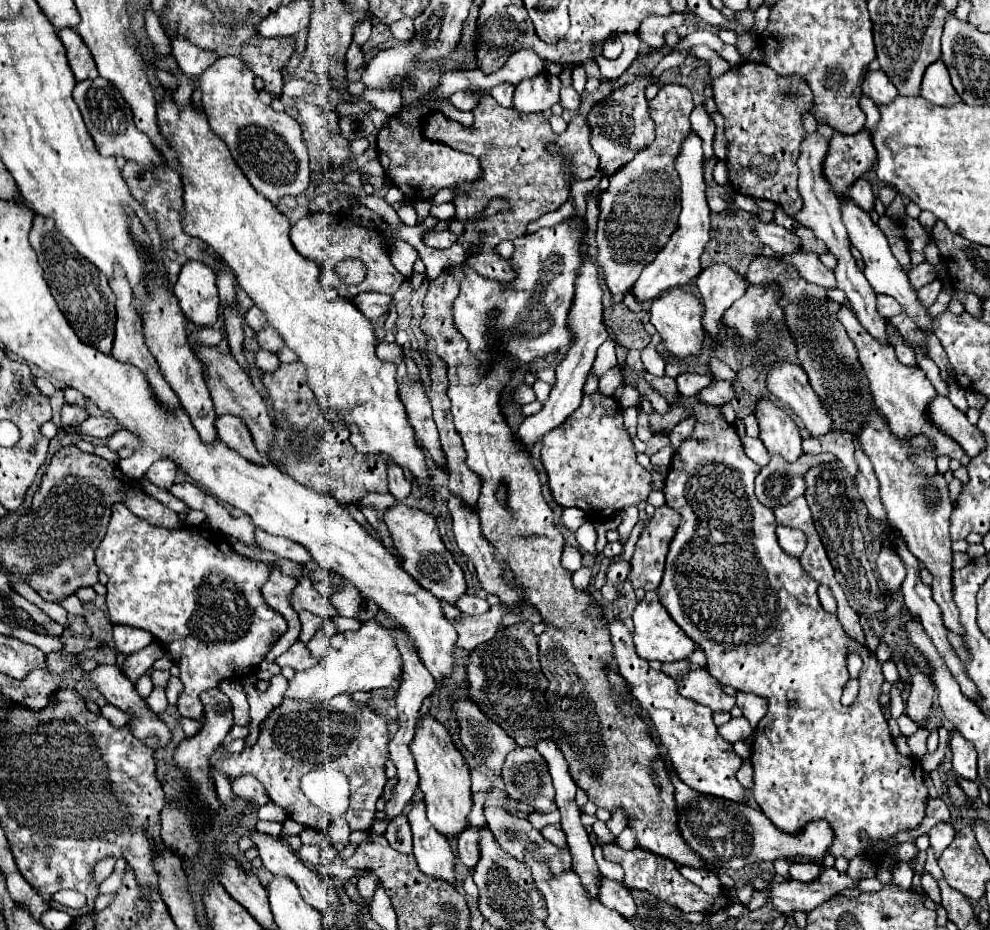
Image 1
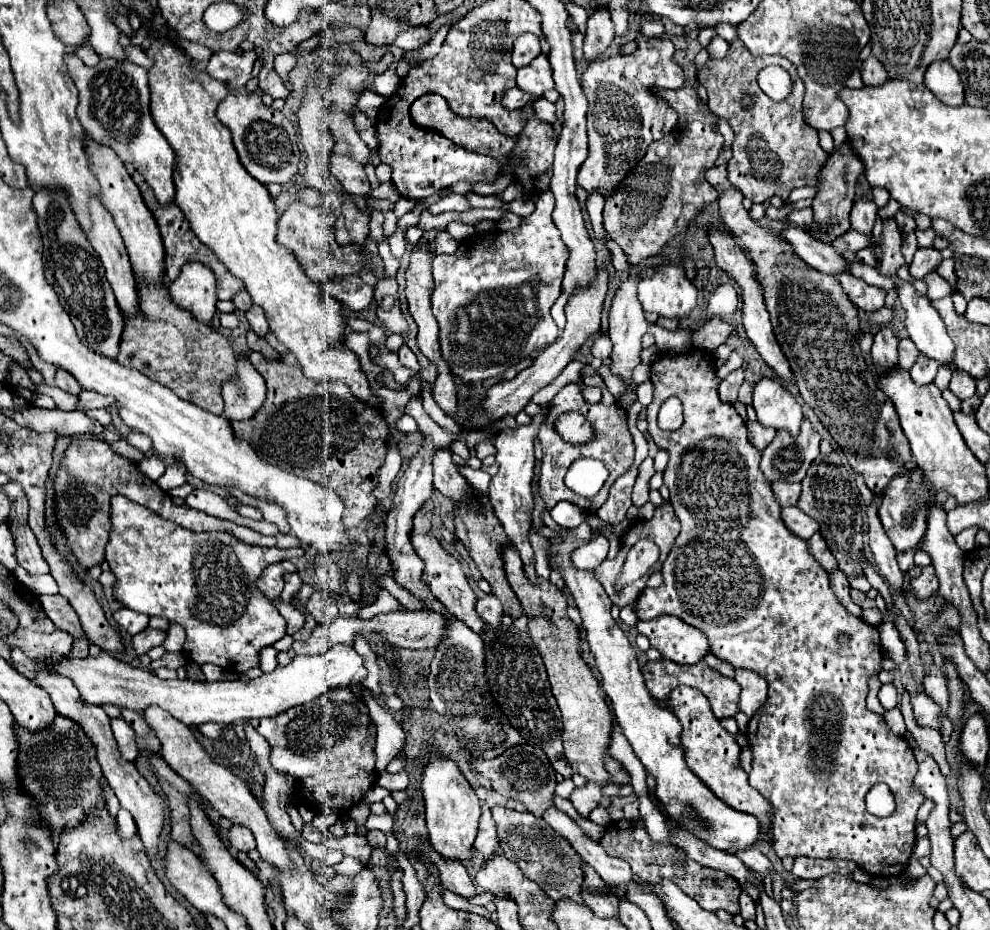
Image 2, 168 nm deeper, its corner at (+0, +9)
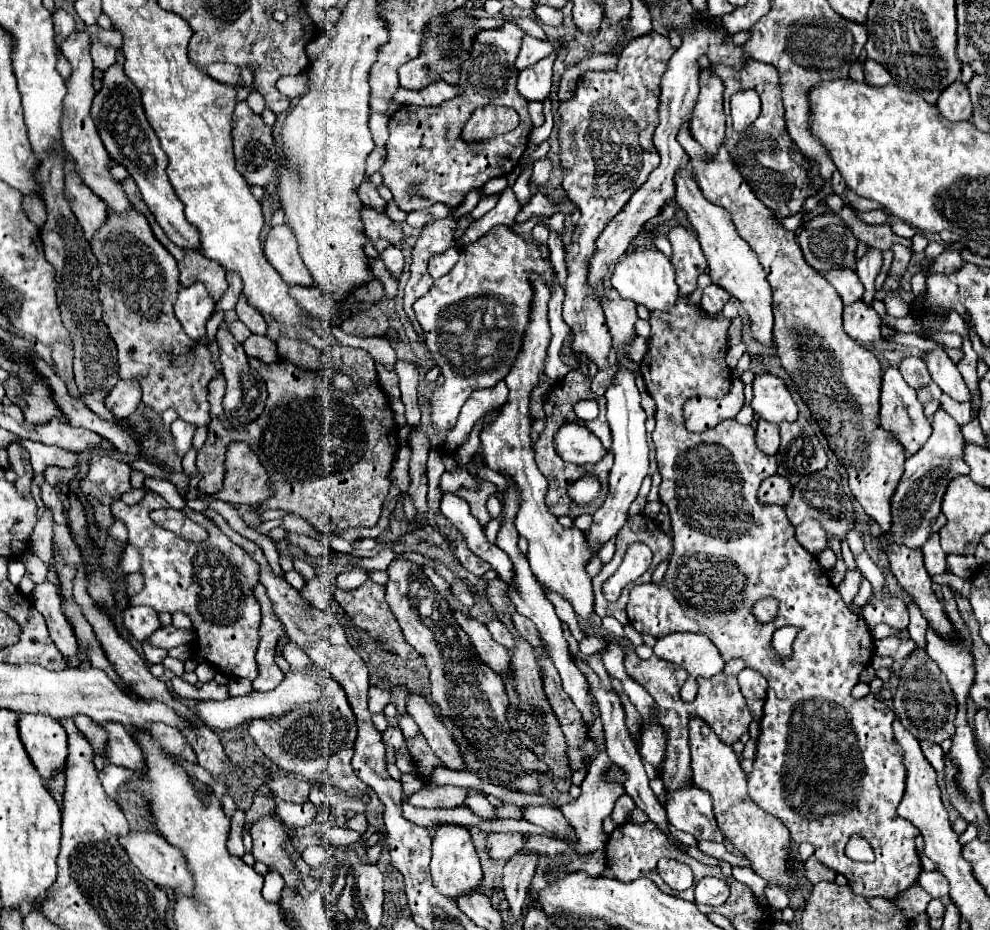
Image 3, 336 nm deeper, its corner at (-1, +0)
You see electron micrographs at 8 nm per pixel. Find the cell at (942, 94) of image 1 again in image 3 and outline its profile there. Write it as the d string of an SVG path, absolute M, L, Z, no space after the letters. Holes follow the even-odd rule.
M958 80L954 84L950 84L950 88L946 88L940 94L938 100L938 110L944 118L948 118L950 122L962 122L962 120L970 120L972 118L972 104L970 104L970 94L966 90L966 86Z

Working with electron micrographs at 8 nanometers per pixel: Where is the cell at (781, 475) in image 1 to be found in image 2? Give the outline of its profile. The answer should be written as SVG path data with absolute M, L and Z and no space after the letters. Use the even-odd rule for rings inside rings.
M809 419L801 423L801 433L797 437L779 431L777 437L763 451L761 471L769 483L793 481L801 483L813 459L819 457L821 435L811 427Z

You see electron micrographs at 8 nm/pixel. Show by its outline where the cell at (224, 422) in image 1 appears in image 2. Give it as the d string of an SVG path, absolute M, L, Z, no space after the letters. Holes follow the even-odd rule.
M247 359L237 361L237 375L223 385L223 417L227 421L249 421L265 401L265 381Z

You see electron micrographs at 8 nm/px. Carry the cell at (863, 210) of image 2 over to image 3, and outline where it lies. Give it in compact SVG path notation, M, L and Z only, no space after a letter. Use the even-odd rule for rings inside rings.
M870 248L870 252L864 258L858 260L858 276L860 276L860 280L862 280L864 288L866 288L862 300L868 306L872 306L872 302L874 302L874 296L876 296L874 280L880 274L880 270L882 270L882 252L876 250L876 248Z

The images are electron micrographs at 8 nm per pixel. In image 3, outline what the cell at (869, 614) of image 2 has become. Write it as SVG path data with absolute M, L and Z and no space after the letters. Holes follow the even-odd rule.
M863 552L856 555L854 559L857 567L871 583L874 590L881 592L882 587L885 586L885 577L877 565L870 559L869 555Z

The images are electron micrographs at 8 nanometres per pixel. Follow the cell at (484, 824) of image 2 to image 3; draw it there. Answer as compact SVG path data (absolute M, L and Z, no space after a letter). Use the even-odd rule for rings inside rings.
M500 832L500 834L490 834L486 838L488 842L488 852L492 854L492 858L504 858L508 860L510 856L514 856L516 852L520 852L520 848L524 848L526 836L520 832Z

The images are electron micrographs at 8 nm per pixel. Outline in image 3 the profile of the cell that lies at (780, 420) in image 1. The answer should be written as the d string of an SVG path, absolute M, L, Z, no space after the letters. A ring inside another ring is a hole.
M758 374L752 382L754 398L752 408L754 412L774 424L780 422L794 422L798 416L798 406L786 388L786 382L774 374Z

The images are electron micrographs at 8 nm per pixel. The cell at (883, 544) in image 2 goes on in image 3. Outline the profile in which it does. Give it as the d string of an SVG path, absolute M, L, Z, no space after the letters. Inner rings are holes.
M886 598L886 600L870 600L862 608L862 618L872 630L876 624L884 622L894 630L904 630L908 626L908 608L902 600Z

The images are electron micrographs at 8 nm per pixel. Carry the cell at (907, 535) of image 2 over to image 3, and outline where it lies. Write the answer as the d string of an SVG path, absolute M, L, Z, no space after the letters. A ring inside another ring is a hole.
M938 410L932 418L932 428L932 436L920 448L920 452L906 460L906 472L892 498L892 530L886 538L912 548L920 548L928 540L928 524L940 514L940 504L950 482L960 476L968 476L970 472L968 464L964 462L966 442L962 438L960 424L946 412Z

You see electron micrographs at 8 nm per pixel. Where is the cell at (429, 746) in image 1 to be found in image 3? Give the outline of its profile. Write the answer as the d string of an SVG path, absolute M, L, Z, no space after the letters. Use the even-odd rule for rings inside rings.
M444 824L436 828L436 834L432 838L432 884L438 888L440 894L448 898L458 898L464 894L474 892L482 884L482 870L476 856L476 850L470 840L470 832L464 826Z

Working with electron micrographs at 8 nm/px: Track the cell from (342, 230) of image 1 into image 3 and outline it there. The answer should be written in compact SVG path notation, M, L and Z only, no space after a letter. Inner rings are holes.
M288 226L270 228L262 250L266 260L276 268L286 284L314 286L308 268L304 268L304 262L296 252L296 238L292 236L292 230L288 230Z

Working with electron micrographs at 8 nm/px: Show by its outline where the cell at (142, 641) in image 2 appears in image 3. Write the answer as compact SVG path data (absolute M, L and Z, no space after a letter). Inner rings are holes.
M170 624L170 626L158 628L158 632L150 636L150 640L154 646L170 650L170 648L180 646L180 644L194 644L196 642L196 630L194 628L192 630L180 630L180 628L174 628Z

